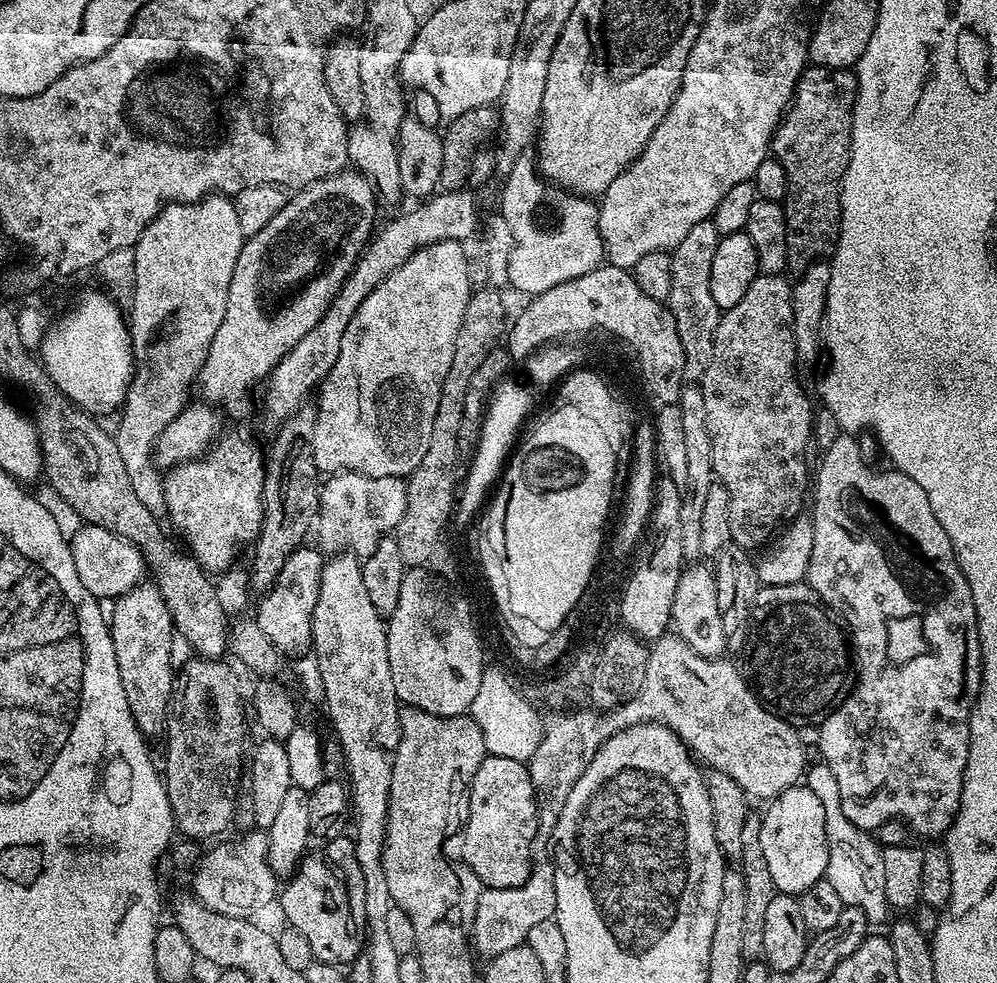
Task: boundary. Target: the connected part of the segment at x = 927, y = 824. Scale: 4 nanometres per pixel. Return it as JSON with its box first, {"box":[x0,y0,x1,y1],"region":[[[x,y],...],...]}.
{"box":[806,434,980,838],"region":[[[840,434],[840,437],[825,450],[824,457],[820,460],[820,469],[818,469],[817,472],[815,469],[814,487],[810,492],[811,504],[813,500],[810,515],[812,517],[812,525],[814,526],[814,550],[810,554],[810,566],[808,567],[806,583],[816,591],[818,598],[823,604],[827,604],[837,616],[846,621],[847,627],[850,629],[850,644],[854,649],[854,664],[858,669],[858,679],[855,681],[852,693],[826,717],[823,724],[819,725],[820,752],[824,755],[821,757],[823,763],[827,764],[828,769],[834,774],[834,778],[838,778],[838,790],[842,798],[842,814],[846,814],[846,818],[850,818],[850,822],[854,822],[854,826],[858,826],[862,831],[872,834],[875,833],[875,828],[879,828],[880,830],[889,822],[896,822],[892,820],[905,820],[918,835],[932,836],[928,838],[940,838],[947,833],[949,826],[952,825],[953,818],[956,817],[956,811],[960,808],[960,791],[962,790],[962,782],[964,781],[966,762],[970,754],[970,722],[968,719],[972,713],[972,707],[976,704],[976,696],[980,692],[980,635],[978,634],[978,622],[976,621],[976,611],[974,610],[974,598],[970,594],[970,586],[966,582],[966,578],[962,574],[962,570],[956,561],[954,546],[950,542],[950,538],[946,538],[946,530],[942,530],[942,522],[938,522],[938,518],[934,518],[934,510],[930,510],[930,498],[926,498],[926,490],[922,490],[922,486],[918,486],[918,482],[914,482],[914,478],[910,478],[905,472],[899,470],[891,470],[892,472],[875,472],[875,470],[864,461],[864,456],[860,453],[859,446],[852,440],[855,439],[853,439],[851,435]]]}

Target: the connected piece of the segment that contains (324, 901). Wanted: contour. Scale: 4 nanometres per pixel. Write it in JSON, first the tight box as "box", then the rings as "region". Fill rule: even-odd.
{"box":[278,834,366,965],"region":[[[341,834],[329,844],[313,847],[287,883],[279,893],[278,905],[288,919],[287,927],[298,930],[298,934],[303,934],[306,942],[310,942],[313,961],[351,965],[366,944],[366,894],[362,870],[354,854],[353,837]]]}

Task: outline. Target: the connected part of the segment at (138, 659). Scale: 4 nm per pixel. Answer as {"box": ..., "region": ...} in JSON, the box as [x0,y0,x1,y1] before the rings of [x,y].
{"box":[110,582,174,737],"region":[[[141,582],[123,596],[115,599],[110,631],[114,642],[114,658],[118,662],[118,674],[122,682],[122,690],[126,694],[126,702],[130,702],[130,714],[145,737],[163,737],[168,723],[168,710],[174,691],[174,667],[170,660],[171,640],[174,635],[172,615],[162,598],[159,588],[152,582]]]}

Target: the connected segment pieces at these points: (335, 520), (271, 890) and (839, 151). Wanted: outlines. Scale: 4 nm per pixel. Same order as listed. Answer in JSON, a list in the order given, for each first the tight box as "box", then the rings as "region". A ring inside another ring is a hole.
[{"box":[314,472,408,558],"region":[[[334,472],[323,481],[320,490],[320,515],[314,525],[314,540],[321,553],[348,553],[357,558],[374,554],[374,546],[389,534],[395,533],[398,522],[402,522],[402,514],[406,514],[408,501],[408,482],[403,476],[387,476],[374,478],[361,472]]]},{"box":[192,830,278,920],"region":[[[253,830],[245,832],[239,837],[241,840],[232,840],[229,844],[220,844],[212,848],[196,865],[192,876],[192,888],[197,900],[204,903],[210,910],[218,914],[226,914],[230,918],[247,920],[255,917],[268,903],[275,901],[278,896],[278,877],[272,872],[270,862],[267,861],[267,835],[263,831]]]},{"box":[771,66,856,274],"region":[[[809,66],[805,68],[804,73],[796,84],[796,92],[792,95],[792,102],[780,124],[776,127],[776,133],[772,135],[771,155],[782,164],[782,169],[786,172],[786,182],[788,189],[785,198],[782,201],[784,213],[786,214],[786,250],[788,251],[788,268],[794,273],[800,274],[805,268],[808,268],[816,261],[823,261],[831,257],[836,249],[838,234],[840,233],[840,187],[846,174],[846,166],[852,157],[852,111],[856,101],[856,74],[852,68],[821,68],[819,66]]]}]

